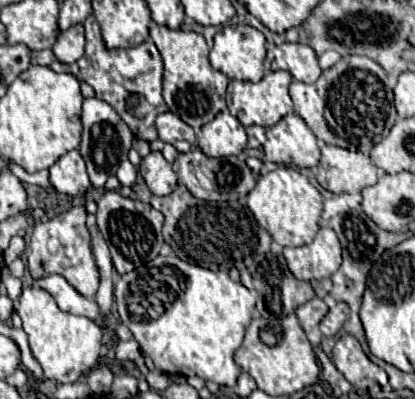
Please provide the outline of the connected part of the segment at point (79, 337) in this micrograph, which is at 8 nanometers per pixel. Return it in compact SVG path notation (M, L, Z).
M25 287L19 297L17 311L23 321L23 331L29 337L31 353L39 361L47 379L53 379L57 383L75 383L81 381L81 375L97 363L103 339L101 327L97 327L87 317L77 317L61 311L45 289Z

